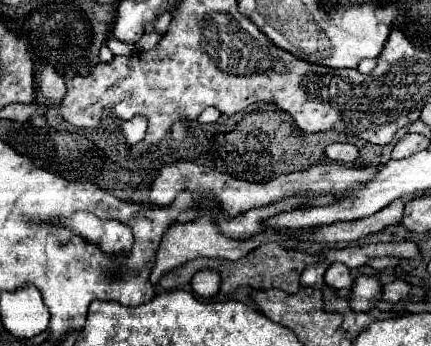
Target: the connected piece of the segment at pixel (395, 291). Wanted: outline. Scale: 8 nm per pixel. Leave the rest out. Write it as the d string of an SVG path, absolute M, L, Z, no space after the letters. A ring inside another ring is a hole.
M400 279L382 285L382 301L396 303L400 299L406 299L408 293L410 293L410 285L406 281L400 281Z

